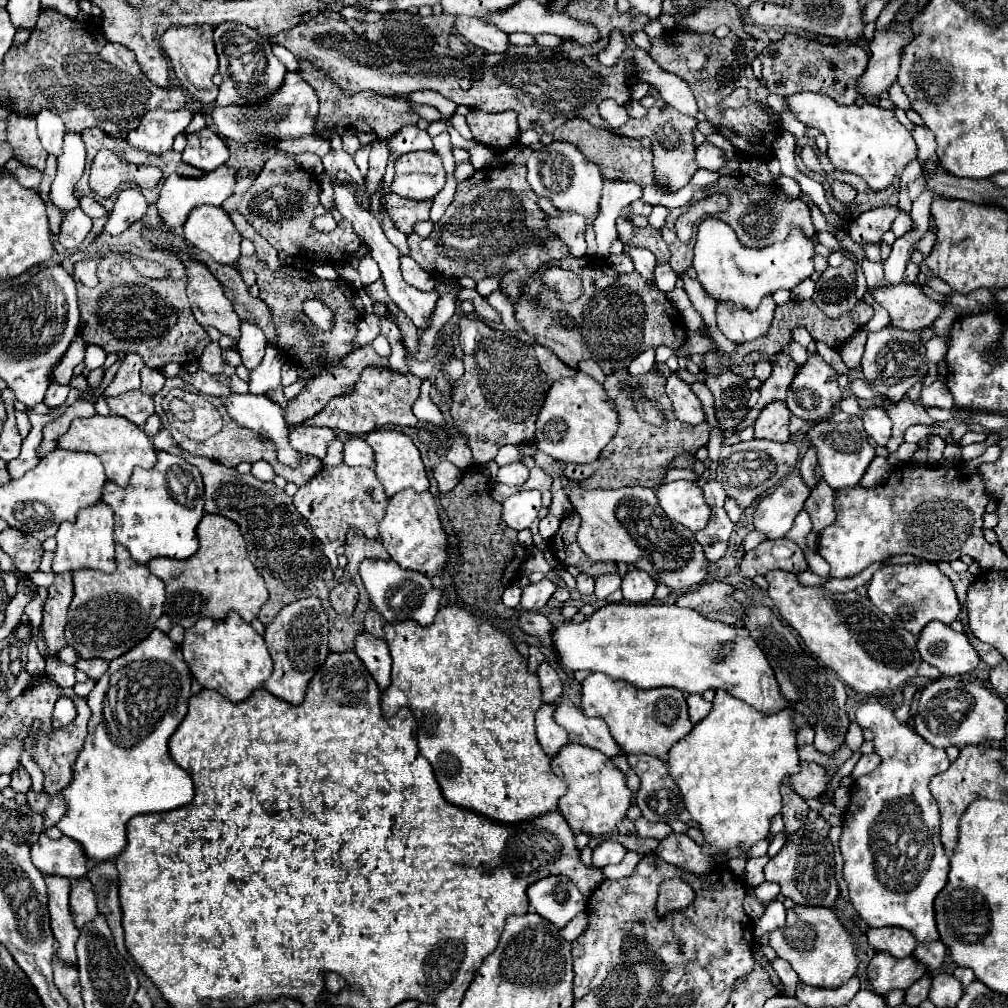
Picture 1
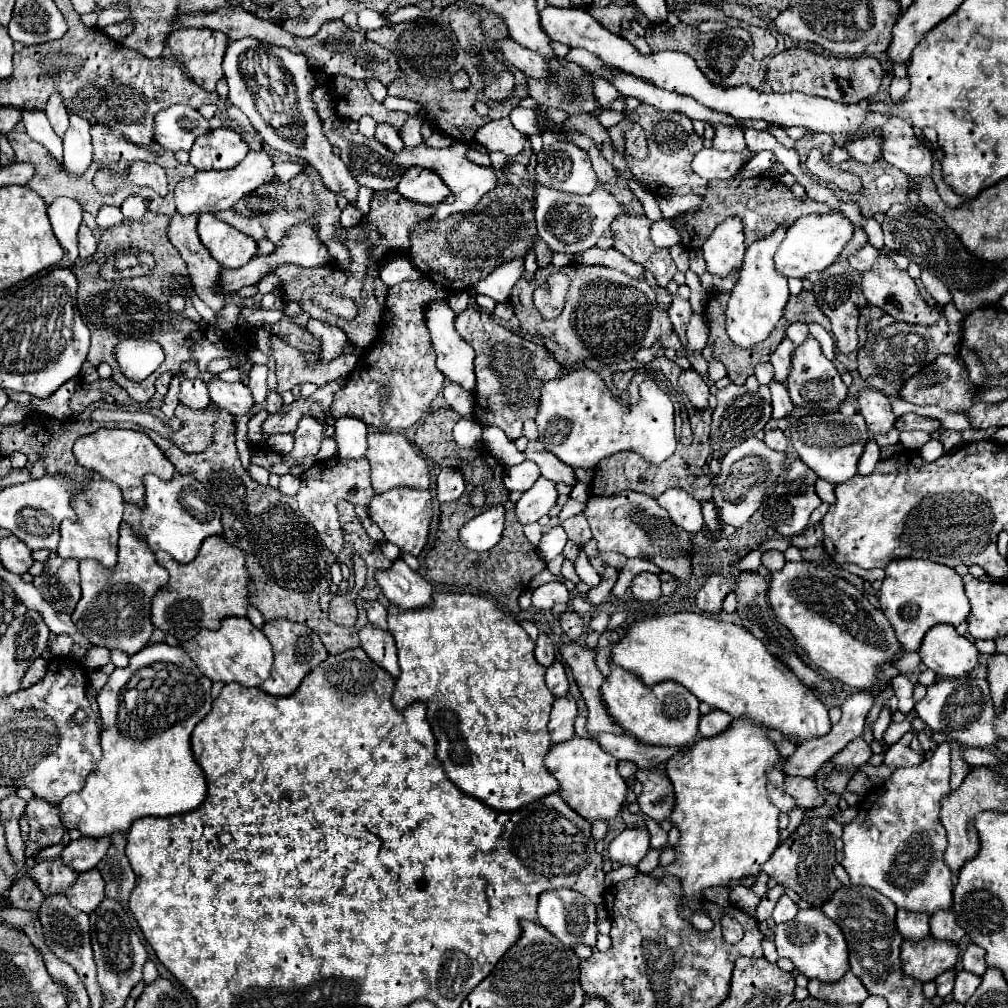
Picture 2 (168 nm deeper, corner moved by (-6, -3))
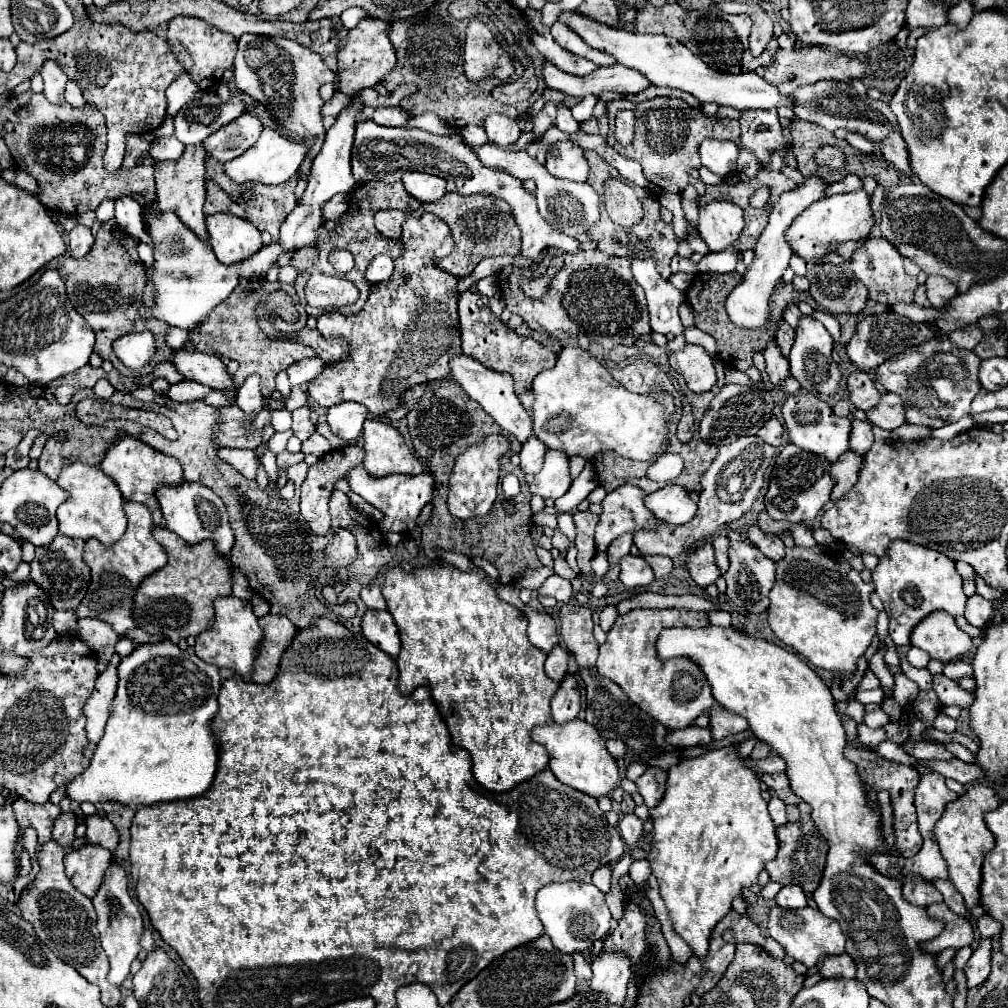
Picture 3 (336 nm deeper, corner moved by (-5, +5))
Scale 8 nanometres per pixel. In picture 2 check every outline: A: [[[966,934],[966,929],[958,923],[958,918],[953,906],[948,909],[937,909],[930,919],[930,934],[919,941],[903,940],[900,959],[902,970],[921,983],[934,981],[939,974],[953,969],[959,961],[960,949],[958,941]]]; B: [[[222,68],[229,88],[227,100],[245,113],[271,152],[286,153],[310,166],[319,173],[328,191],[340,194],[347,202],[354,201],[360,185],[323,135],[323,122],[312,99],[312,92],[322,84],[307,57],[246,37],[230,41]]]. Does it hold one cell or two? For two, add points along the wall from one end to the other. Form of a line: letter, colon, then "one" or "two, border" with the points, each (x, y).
A: two, border (930, 934), (940, 939), (952, 940), (957, 943)
B: one

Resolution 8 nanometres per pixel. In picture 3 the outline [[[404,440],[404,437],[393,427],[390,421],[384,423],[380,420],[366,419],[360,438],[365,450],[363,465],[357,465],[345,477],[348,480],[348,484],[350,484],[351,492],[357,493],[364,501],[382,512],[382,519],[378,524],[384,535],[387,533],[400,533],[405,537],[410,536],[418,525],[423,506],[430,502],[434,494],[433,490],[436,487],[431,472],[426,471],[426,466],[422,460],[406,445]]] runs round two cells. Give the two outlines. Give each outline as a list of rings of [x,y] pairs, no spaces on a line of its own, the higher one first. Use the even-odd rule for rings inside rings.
[[[366,419],[360,441],[365,450],[363,467],[369,475],[382,478],[425,472],[426,466],[404,440],[390,421]]]
[[[357,465],[345,477],[351,492],[357,493],[364,501],[382,512],[382,519],[378,522],[383,534],[400,533],[408,537],[418,525],[420,512],[428,504],[434,494],[435,480],[429,471],[421,475],[395,474],[389,477],[377,478],[369,475],[363,465]]]

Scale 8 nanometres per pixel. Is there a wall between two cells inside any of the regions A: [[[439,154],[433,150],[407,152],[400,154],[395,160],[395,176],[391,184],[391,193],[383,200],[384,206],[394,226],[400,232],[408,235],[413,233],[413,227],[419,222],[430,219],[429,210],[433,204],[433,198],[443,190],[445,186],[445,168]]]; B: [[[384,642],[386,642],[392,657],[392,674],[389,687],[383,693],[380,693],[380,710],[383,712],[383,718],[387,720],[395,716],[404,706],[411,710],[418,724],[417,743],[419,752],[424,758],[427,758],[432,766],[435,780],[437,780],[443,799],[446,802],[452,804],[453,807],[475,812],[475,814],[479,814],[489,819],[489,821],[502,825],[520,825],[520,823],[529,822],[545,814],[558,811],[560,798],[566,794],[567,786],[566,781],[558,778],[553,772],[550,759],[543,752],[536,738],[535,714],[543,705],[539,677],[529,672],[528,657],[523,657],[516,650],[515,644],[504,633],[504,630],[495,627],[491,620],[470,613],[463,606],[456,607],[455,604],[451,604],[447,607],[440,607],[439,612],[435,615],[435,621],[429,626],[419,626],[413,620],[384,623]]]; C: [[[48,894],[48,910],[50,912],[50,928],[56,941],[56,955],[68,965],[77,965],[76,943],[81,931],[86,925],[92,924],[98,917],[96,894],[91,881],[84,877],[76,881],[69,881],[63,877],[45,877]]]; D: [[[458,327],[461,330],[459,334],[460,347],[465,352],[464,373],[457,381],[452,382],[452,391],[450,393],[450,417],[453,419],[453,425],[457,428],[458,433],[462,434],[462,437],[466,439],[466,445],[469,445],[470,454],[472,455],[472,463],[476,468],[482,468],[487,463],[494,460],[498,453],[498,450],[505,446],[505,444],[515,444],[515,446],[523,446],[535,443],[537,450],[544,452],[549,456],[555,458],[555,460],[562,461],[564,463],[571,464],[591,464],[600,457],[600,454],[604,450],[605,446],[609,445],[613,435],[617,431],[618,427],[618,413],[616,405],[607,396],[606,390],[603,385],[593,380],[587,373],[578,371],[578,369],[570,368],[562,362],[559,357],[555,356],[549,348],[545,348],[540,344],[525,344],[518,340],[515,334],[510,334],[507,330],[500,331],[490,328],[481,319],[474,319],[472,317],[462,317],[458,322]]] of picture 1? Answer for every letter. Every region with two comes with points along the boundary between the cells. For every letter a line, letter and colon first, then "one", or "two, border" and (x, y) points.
A: two, border (391, 191), (410, 199), (429, 199), (431, 201)
B: one
C: two, border (70, 881), (68, 896), (69, 913), (73, 924), (80, 931)
D: two, border (578, 371), (572, 375), (561, 377), (547, 390), (546, 397), (536, 418), (534, 442)

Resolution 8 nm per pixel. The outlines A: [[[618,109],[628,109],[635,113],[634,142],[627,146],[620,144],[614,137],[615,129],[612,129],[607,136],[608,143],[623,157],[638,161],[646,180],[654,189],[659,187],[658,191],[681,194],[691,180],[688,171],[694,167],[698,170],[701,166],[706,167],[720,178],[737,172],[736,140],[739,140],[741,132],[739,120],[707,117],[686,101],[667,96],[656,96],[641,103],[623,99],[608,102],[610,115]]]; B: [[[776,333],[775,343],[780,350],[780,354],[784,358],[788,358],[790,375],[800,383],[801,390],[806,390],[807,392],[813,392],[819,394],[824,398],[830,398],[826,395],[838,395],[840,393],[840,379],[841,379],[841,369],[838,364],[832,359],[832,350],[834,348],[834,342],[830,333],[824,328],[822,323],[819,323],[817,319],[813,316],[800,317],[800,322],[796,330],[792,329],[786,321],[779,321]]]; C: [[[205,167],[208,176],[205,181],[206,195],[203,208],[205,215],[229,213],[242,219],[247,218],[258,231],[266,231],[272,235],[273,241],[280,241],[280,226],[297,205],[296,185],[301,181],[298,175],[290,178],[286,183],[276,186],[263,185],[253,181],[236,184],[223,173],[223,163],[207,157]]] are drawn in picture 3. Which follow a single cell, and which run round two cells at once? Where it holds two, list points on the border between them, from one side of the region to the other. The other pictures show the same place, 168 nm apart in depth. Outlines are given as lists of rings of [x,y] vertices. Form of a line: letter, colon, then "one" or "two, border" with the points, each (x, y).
A: two, border (735, 142), (729, 139), (706, 138), (698, 146), (701, 165)
B: two, border (795, 330), (793, 343), (787, 357)
C: two, border (208, 177), (241, 207), (247, 217)

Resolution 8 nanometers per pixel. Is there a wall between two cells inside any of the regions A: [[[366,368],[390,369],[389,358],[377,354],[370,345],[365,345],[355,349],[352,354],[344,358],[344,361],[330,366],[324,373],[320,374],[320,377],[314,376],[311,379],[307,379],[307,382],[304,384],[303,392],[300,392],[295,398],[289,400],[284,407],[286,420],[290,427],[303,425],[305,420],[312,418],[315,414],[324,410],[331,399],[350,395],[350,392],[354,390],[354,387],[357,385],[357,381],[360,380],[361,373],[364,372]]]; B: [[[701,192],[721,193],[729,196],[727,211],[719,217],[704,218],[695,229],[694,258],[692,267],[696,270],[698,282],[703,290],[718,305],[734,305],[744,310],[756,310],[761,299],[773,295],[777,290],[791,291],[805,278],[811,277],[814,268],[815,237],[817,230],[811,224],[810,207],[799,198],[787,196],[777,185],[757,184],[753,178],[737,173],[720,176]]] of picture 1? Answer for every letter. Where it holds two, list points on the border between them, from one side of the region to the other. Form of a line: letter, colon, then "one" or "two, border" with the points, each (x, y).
A: one
B: two, border (719, 217), (746, 247), (762, 248), (783, 241), (795, 226), (814, 239)

